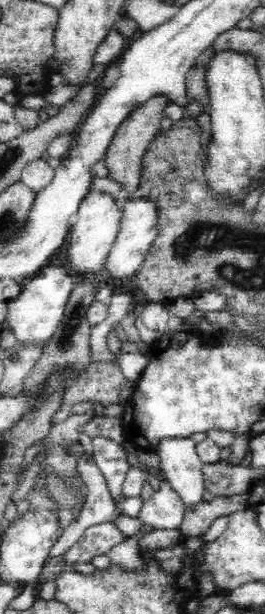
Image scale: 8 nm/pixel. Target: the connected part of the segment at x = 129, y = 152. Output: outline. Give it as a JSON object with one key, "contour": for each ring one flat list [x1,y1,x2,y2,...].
{"contour":[[153,95,147,102,139,103,134,111,115,129,110,145,106,149,106,165,109,169,108,177,121,183,127,193,133,193,139,187,141,177,141,161,147,146,152,139,161,131,161,120,165,117,166,107,171,104,169,98,164,95]]}

